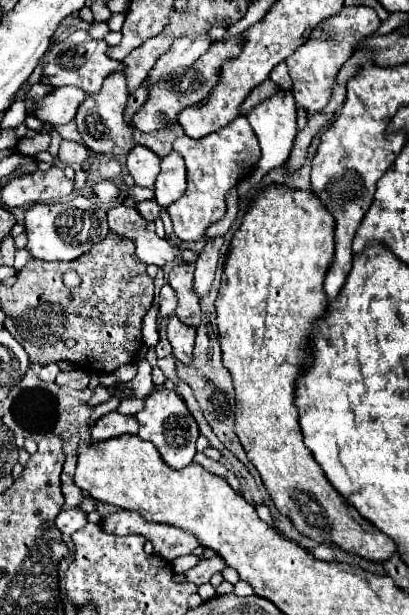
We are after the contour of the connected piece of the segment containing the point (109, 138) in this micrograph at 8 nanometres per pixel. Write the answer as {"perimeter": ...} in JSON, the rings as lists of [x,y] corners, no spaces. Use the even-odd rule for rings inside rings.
{"perimeter":[[[120,71],[110,73],[110,77],[104,79],[104,85],[98,93],[86,95],[86,99],[80,103],[80,107],[76,111],[74,121],[78,125],[78,133],[88,149],[92,149],[96,153],[114,153],[114,155],[130,153],[130,149],[134,147],[132,127],[126,125],[126,121],[122,117],[126,101],[128,101],[126,79],[124,79],[124,73],[120,73]]]}

